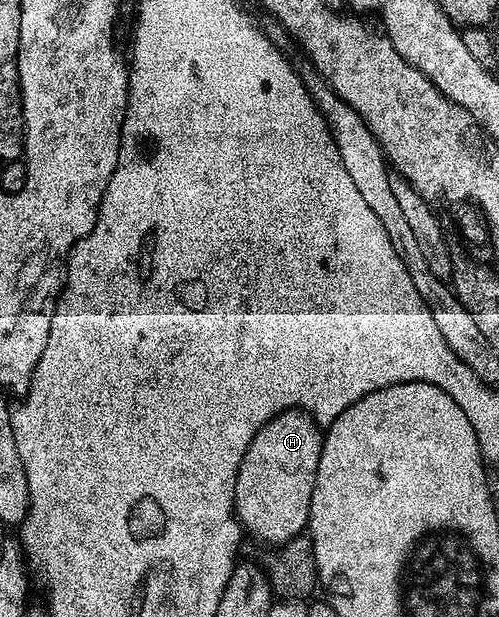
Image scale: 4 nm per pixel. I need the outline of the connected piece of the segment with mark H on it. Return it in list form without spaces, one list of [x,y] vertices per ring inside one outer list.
[[[286,409],[272,417],[251,439],[251,447],[247,447],[243,463],[239,463],[233,500],[234,514],[248,536],[250,533],[257,541],[280,547],[306,532],[322,436],[322,426],[310,413]]]

